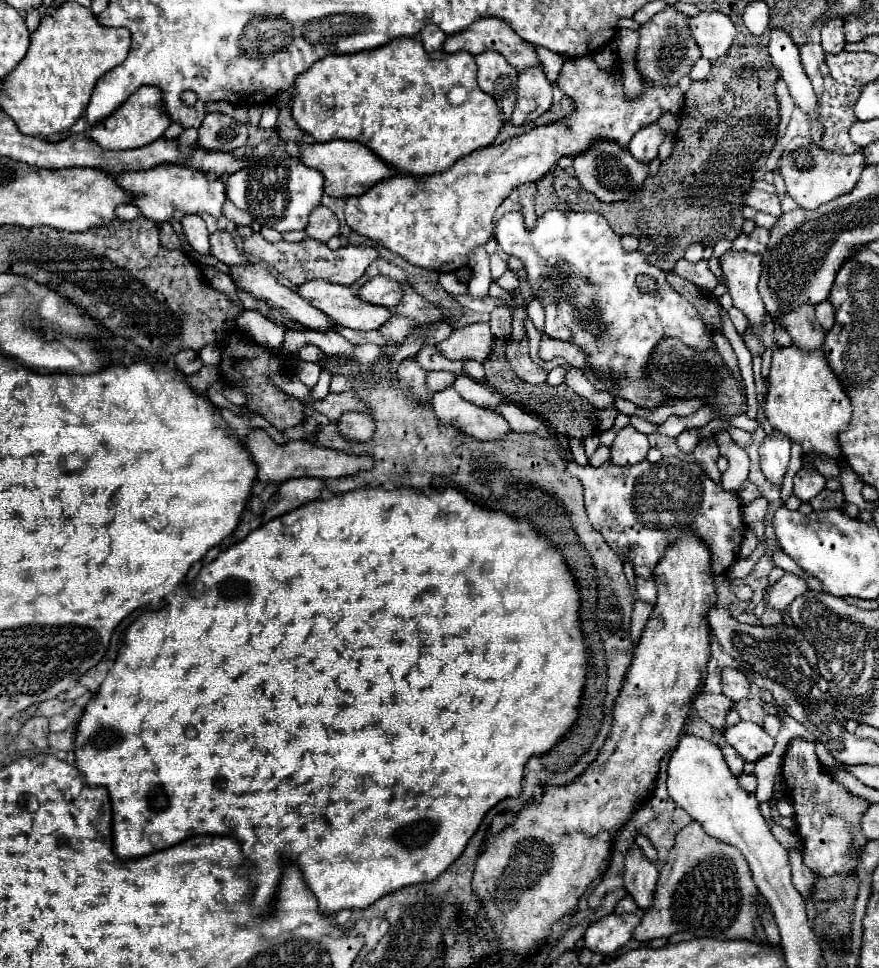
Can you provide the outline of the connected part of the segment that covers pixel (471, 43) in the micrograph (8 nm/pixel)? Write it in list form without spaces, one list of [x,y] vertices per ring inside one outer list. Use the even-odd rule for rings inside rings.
[[[497,17],[475,21],[469,29],[453,37],[447,37],[443,49],[447,53],[469,51],[471,55],[479,55],[485,51],[497,51],[517,71],[529,69],[529,67],[543,69],[535,47],[521,41],[521,37],[517,37],[517,33],[509,25],[505,25],[505,21]]]

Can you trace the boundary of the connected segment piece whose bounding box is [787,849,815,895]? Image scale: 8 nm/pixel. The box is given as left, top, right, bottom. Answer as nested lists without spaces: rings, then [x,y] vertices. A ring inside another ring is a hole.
[[[787,849],[787,855],[789,855],[789,861],[791,861],[791,871],[793,871],[793,885],[795,885],[795,889],[797,889],[801,895],[809,893],[809,885],[813,885],[815,873],[803,863],[803,857],[801,857],[801,851],[799,851],[799,849]]]

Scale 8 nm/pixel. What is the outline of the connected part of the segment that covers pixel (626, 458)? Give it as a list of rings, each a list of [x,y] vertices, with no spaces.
[[[627,425],[617,433],[617,437],[611,445],[609,461],[619,467],[629,467],[629,465],[641,463],[647,457],[647,451],[649,451],[647,435],[639,433],[635,427]]]

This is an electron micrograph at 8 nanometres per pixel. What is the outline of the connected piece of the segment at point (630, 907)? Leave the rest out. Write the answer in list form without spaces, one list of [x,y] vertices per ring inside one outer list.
[[[623,897],[617,905],[615,905],[615,911],[617,915],[623,915],[623,913],[633,913],[633,915],[641,915],[641,909],[639,905],[633,901],[633,897]]]

